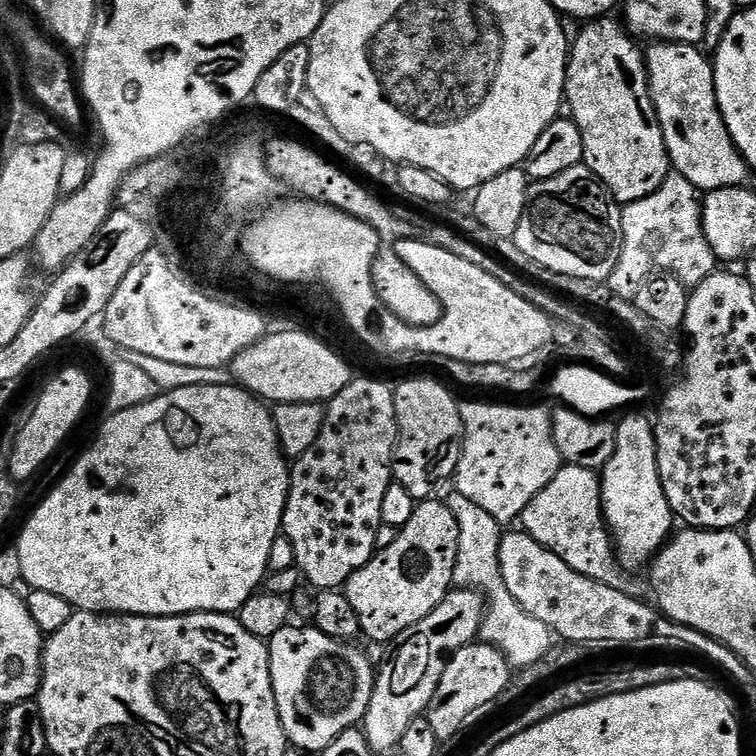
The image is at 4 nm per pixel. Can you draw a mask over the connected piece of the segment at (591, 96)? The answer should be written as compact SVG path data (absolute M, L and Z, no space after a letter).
M611 15L584 24L578 42L570 46L568 69L564 83L564 99L572 107L570 119L582 134L584 151L583 167L589 168L604 183L617 204L633 204L658 190L670 171L670 161L662 126L658 122L656 107L652 101L652 89L648 87L648 66L645 53L635 44L627 27Z

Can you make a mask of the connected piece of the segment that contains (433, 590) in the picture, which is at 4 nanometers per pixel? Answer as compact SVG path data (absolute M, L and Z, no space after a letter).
M429 498L417 503L414 518L397 531L394 542L383 545L362 570L344 583L343 594L350 606L354 606L354 614L358 614L361 633L384 644L387 640L395 641L410 626L422 622L453 587L458 542L457 519L444 502Z

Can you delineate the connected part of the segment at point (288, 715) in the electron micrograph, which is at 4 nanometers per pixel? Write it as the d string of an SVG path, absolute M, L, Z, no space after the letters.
M315 626L278 630L267 646L278 714L293 749L323 754L341 734L363 721L377 673L366 653L352 648L356 646L342 646Z

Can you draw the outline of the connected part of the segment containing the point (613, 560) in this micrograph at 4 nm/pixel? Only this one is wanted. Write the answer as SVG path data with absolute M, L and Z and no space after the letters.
M564 464L558 474L546 482L546 490L538 490L538 494L534 494L519 523L523 531L534 538L534 542L546 546L550 554L558 554L558 558L562 558L570 570L578 570L578 574L586 574L586 578L594 578L594 582L602 582L637 598L649 591L645 577L630 573L620 565L612 533L604 518L601 477L597 469Z

